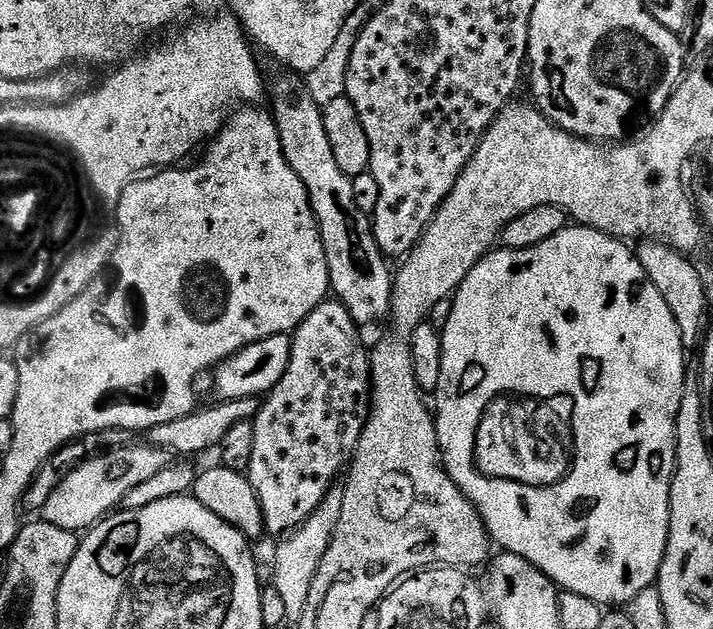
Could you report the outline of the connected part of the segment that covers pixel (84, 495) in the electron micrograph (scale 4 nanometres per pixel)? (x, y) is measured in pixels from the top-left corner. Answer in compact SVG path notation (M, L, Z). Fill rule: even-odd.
M144 442L121 446L93 456L77 464L70 475L56 487L52 497L44 503L42 518L46 523L62 530L83 533L99 524L113 510L119 509L124 503L125 494L134 490L134 486L142 486L146 478L154 478L154 474L168 467L169 463L169 453Z

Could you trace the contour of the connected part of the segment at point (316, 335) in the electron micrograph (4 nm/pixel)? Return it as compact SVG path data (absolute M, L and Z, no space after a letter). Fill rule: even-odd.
M329 298L322 301L318 307L296 327L296 331L291 333L292 350L290 352L290 366L286 366L286 374L282 374L282 382L278 382L278 386L274 386L267 396L263 397L260 405L260 411L254 417L254 450L250 456L250 462L246 475L248 481L254 486L254 490L258 494L258 502L262 506L262 514L264 515L264 526L269 533L280 532L279 534L287 534L294 531L302 522L306 522L306 518L310 518L310 514L314 514L314 510L318 510L318 506L322 502L322 498L326 498L326 494L333 491L336 475L343 473L348 465L352 463L352 457L356 455L356 447L360 441L362 430L368 421L368 410L370 407L369 392L372 386L372 362L370 359L369 345L364 345L364 340L360 337L361 329L358 327L355 318L350 314L350 310L339 300Z

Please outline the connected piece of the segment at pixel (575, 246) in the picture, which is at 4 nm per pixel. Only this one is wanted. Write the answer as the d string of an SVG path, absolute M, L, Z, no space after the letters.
M566 226L554 238L546 238L538 246L529 248L506 248L493 250L483 256L466 274L466 278L456 289L451 297L453 310L450 320L442 326L442 378L438 378L438 386L434 393L434 415L436 417L436 433L440 443L440 455L444 457L444 468L448 477L462 490L462 494L480 512L484 519L484 525L488 527L488 535L493 541L501 544L504 552L513 552L522 558L526 558L535 568L545 572L557 589L574 594L582 594L584 598L590 598L601 606L626 606L631 600L638 598L642 590L653 587L656 583L656 575L660 572L662 558L666 554L666 542L670 534L670 490L672 479L676 473L676 423L678 422L678 410L682 406L682 394L686 377L684 377L684 355L686 349L682 342L682 334L678 334L678 322L674 322L674 314L670 314L670 306L666 306L666 298L658 294L658 286L650 282L646 270L638 262L635 251L627 248L623 239L615 236L607 236L605 232L599 232L593 228L583 226Z

